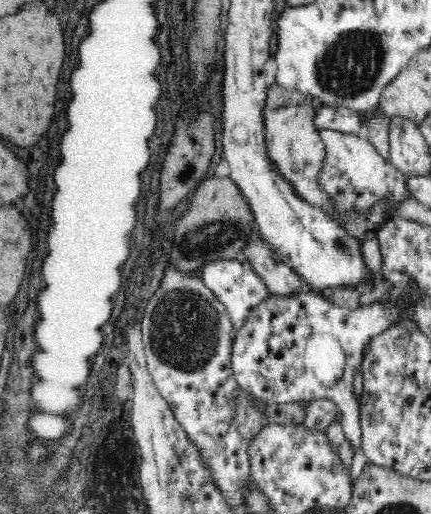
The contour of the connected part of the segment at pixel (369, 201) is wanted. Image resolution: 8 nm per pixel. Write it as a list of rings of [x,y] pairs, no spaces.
[[[321,128],[318,133],[322,138],[325,149],[327,149],[326,167],[322,172],[323,191],[335,201],[337,208],[341,213],[367,213],[375,206],[375,203],[381,202],[386,197],[391,197],[388,204],[388,220],[393,217],[393,206],[403,203],[407,196],[412,196],[408,191],[406,177],[397,171],[390,160],[386,160],[378,154],[375,149],[372,138],[360,138],[347,132],[337,132],[334,129]]]

